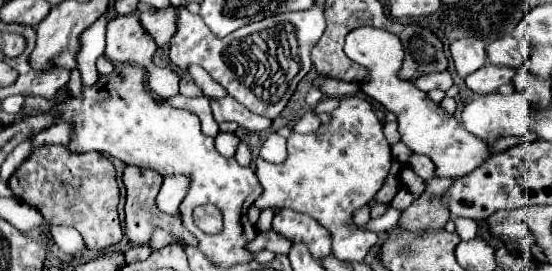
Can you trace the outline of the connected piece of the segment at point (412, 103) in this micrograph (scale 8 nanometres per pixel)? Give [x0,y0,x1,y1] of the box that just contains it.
[345,26,489,178]

